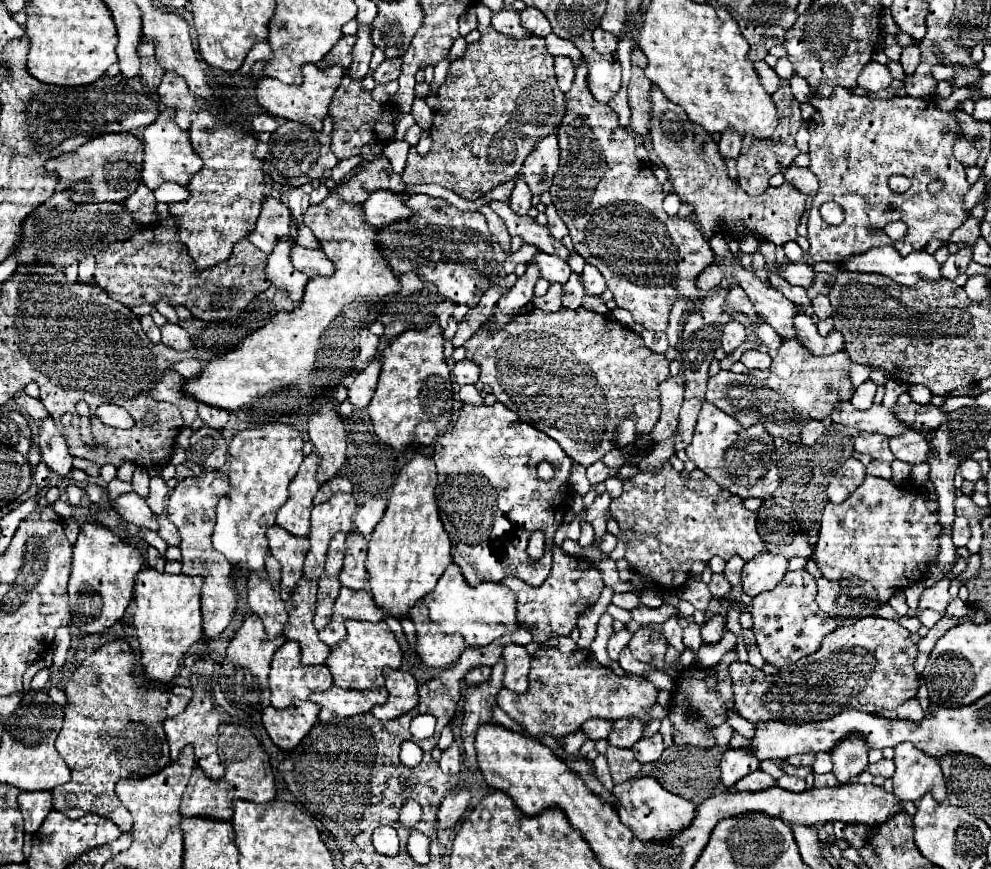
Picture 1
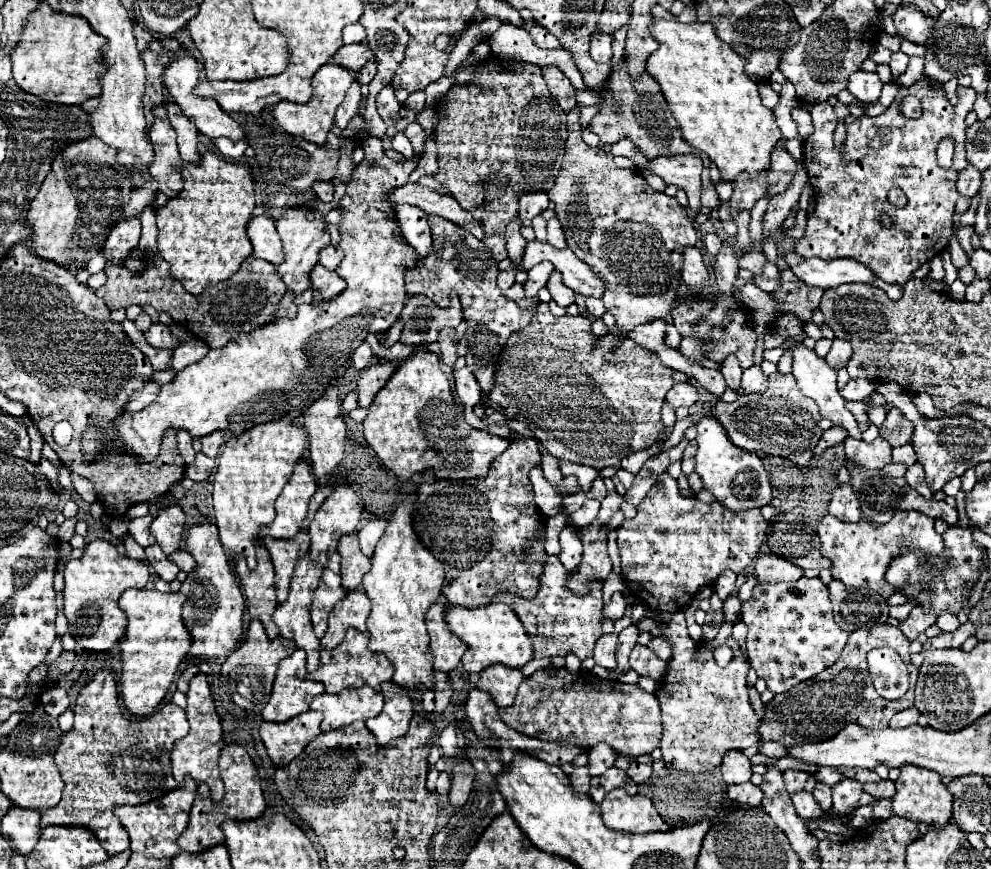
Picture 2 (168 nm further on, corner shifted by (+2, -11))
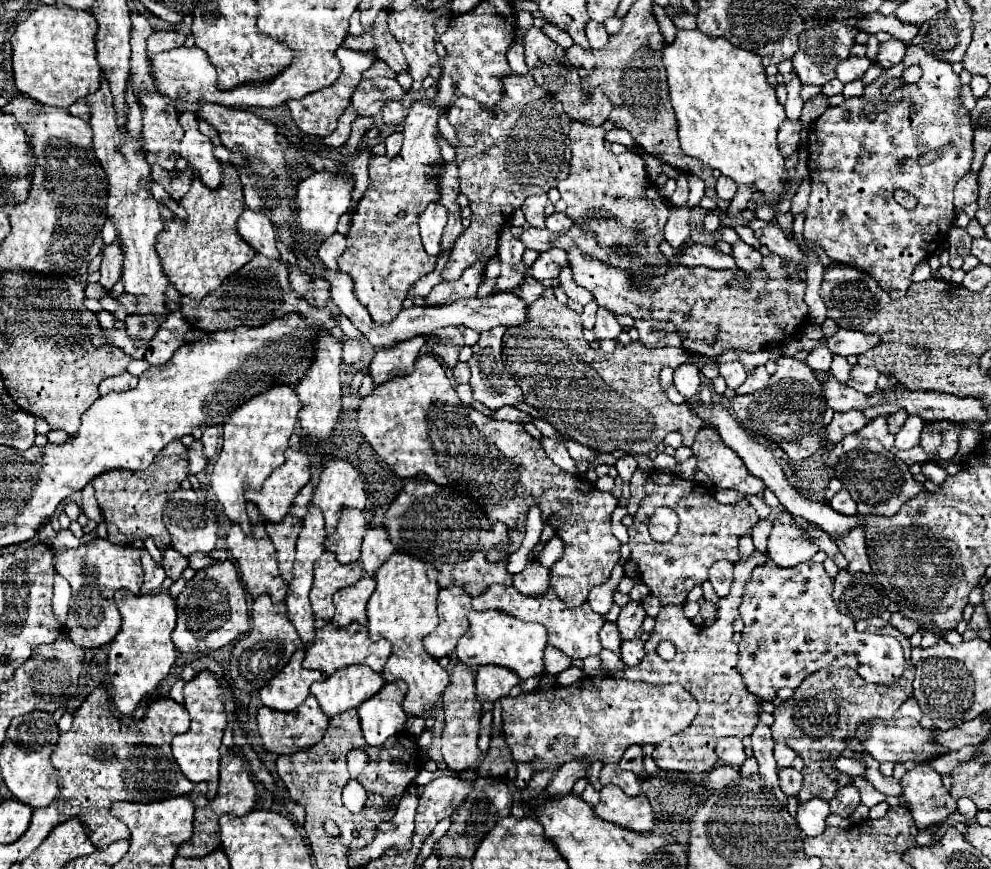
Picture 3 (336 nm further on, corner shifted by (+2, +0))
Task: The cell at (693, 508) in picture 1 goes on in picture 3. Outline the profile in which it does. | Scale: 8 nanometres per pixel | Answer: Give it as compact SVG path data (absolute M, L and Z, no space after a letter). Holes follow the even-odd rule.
M652 471L646 483L646 497L638 509L638 513L634 515L634 523L632 527L628 527L628 535L630 535L630 549L632 549L632 559L638 563L640 569L640 581L646 583L646 587L650 589L650 595L660 599L660 605L682 605L686 601L686 595L690 593L690 589L698 583L704 583L708 577L708 569L720 561L726 559L730 563L736 563L740 559L738 553L738 541L740 537L758 523L758 515L754 511L754 507L748 501L738 501L734 505L722 505L714 499L714 495L704 489L700 483L696 481L688 481L688 479L680 479L678 475L668 475L668 473L660 473L660 471ZM658 507L670 507L676 511L678 519L680 519L680 527L678 533L666 541L666 543L658 543L650 537L648 533L648 521L654 513L654 509Z

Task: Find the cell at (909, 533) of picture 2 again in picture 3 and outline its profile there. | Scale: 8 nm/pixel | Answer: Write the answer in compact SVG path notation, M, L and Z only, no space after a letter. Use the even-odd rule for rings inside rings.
M860 527L852 529L844 539L836 539L838 549L842 555L848 559L848 571L850 573L870 573L870 563L868 563L868 553L866 553L866 539L864 531Z

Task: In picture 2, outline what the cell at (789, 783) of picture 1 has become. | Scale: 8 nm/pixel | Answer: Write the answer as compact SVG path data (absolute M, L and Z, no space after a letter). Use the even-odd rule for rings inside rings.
M806 790L792 794L792 802L794 802L796 812L798 812L802 818L806 818L806 820L818 818L818 816L822 814L822 808L820 808L818 802L814 800L814 796L812 796L810 792L806 792Z

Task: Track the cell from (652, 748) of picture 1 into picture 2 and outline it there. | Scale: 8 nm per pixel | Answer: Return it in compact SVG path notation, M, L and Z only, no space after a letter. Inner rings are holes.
M644 754L644 756L636 758L626 772L628 772L628 776L630 776L636 784L646 782L646 780L650 778L650 774L652 774L652 756L650 756L650 754Z

